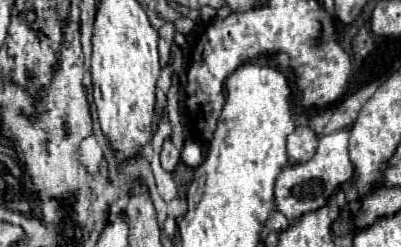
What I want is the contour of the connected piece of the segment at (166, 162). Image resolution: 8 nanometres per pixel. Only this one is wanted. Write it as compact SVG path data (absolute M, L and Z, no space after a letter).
M170 139L164 141L164 147L162 147L162 153L160 153L160 161L162 161L162 167L172 173L180 161L180 151L172 145Z

